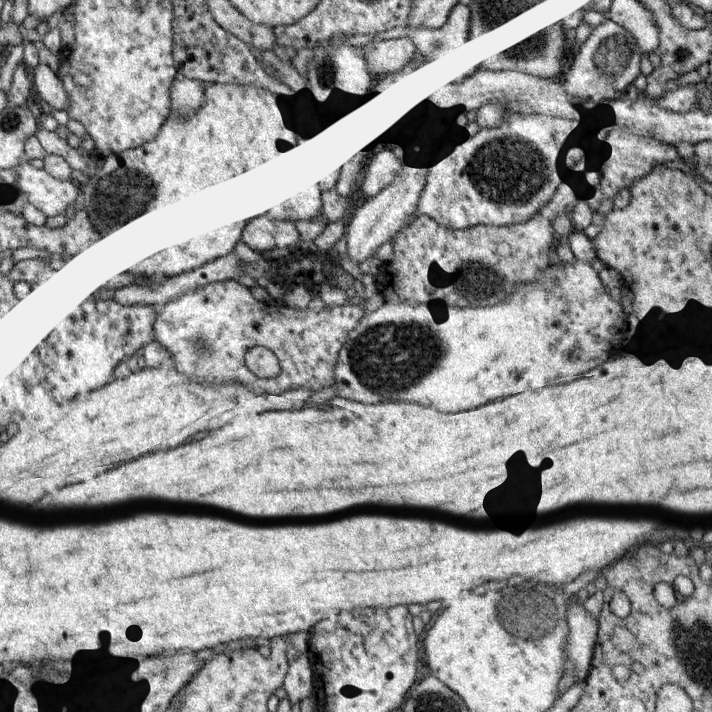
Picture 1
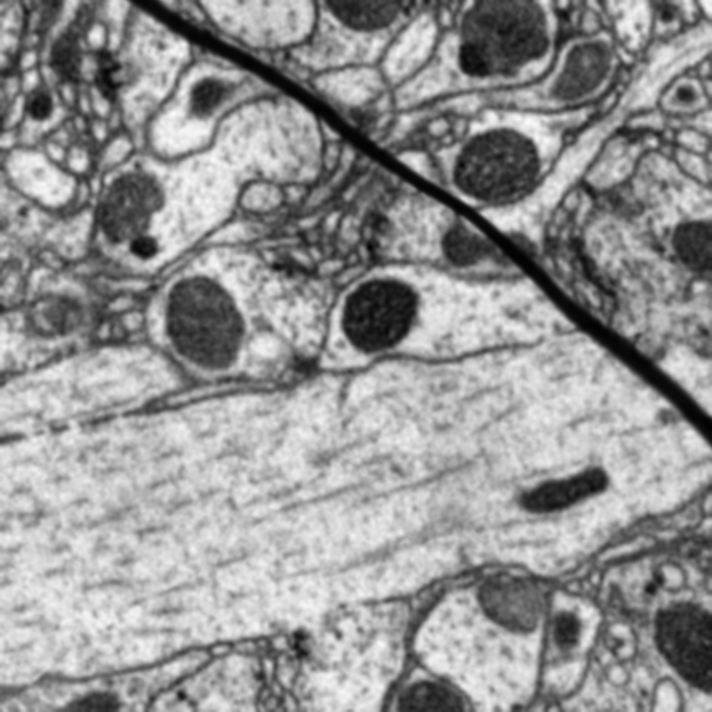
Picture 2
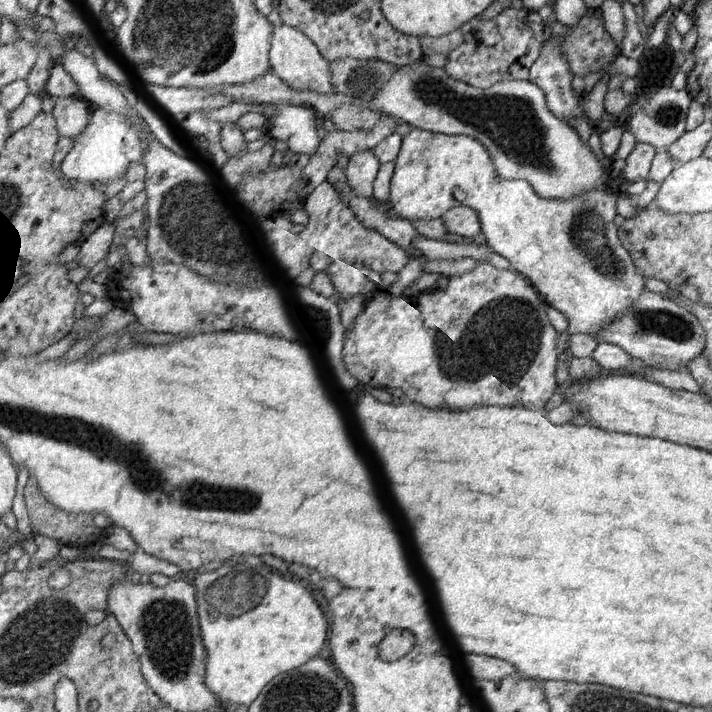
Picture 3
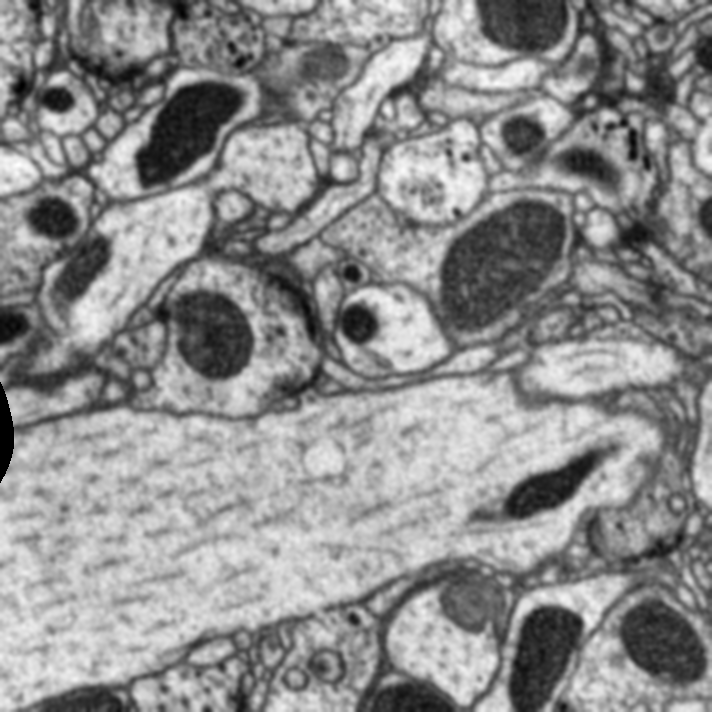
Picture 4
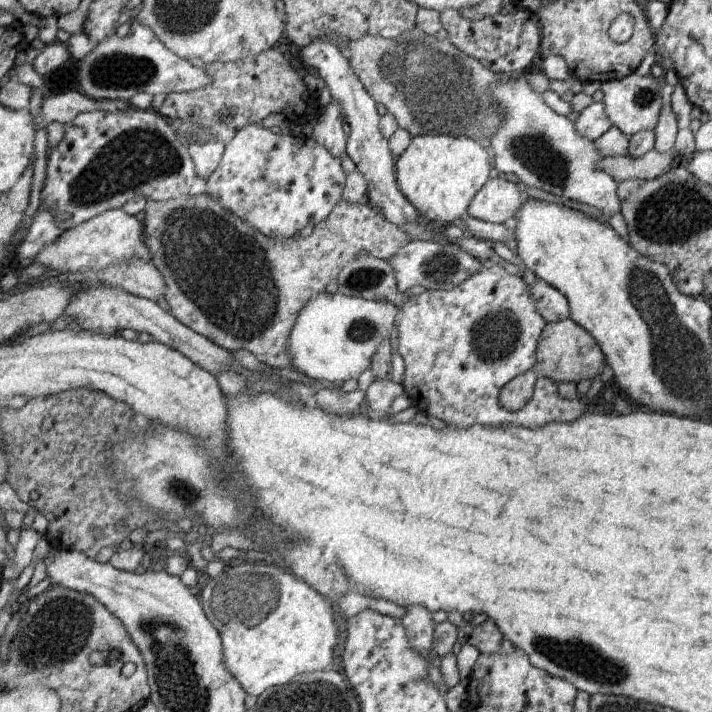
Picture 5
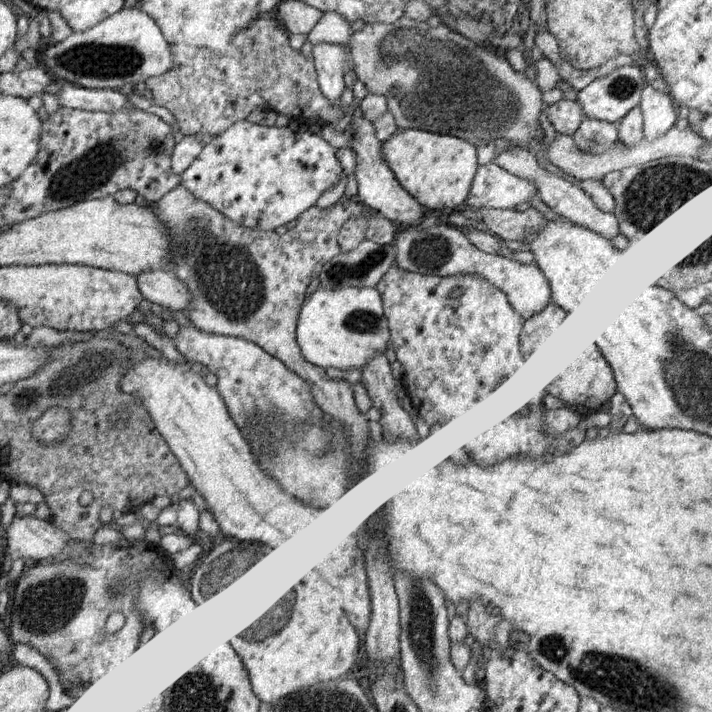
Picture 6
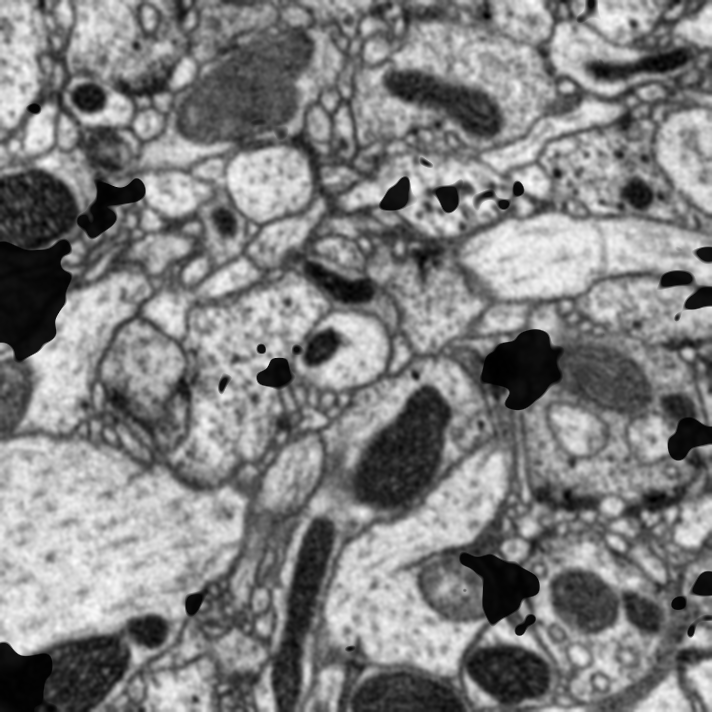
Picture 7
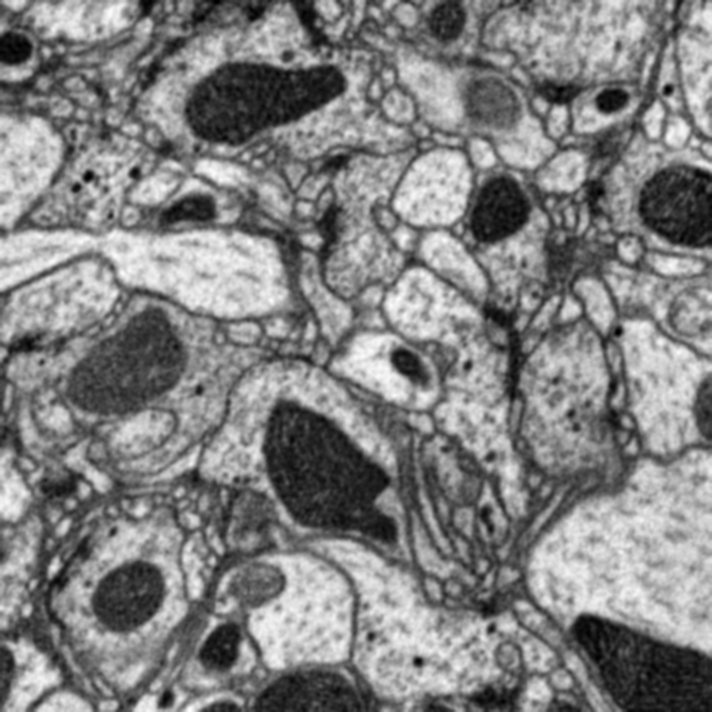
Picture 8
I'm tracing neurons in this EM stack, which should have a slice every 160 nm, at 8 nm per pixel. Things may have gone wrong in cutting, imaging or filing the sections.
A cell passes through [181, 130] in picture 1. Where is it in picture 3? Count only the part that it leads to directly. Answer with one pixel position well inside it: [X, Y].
[569, 249]

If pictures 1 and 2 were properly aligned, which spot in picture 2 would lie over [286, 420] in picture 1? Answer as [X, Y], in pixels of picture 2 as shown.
[258, 392]

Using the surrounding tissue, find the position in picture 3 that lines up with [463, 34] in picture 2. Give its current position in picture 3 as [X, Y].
[227, 29]

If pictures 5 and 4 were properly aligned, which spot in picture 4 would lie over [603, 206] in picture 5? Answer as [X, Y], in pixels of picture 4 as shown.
[108, 206]

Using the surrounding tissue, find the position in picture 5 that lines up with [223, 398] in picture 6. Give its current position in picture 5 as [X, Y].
[234, 411]

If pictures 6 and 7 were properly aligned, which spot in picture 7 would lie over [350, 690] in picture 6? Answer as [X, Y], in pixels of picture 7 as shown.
[371, 678]

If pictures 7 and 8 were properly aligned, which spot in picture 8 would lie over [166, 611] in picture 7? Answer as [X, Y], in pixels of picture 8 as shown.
[545, 611]

